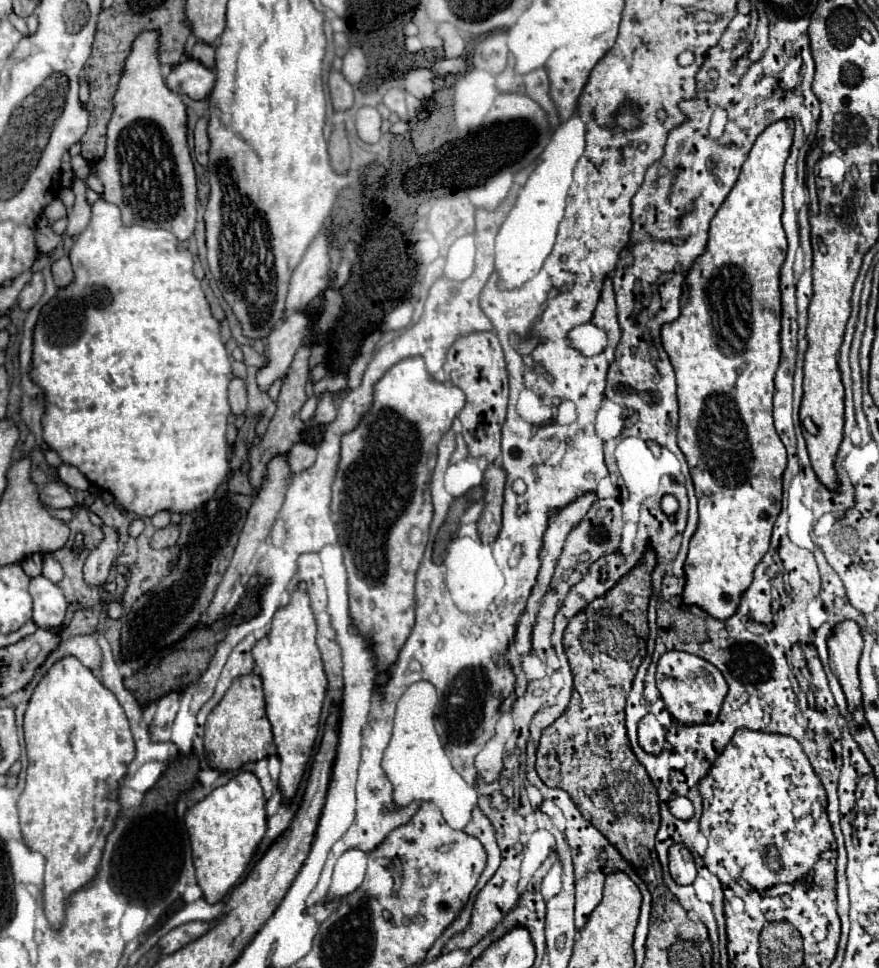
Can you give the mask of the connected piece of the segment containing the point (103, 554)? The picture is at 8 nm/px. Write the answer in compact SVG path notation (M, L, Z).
M90 513L90 520L93 524L100 526L104 531L104 539L100 543L100 547L96 547L94 551L90 551L86 563L84 563L84 579L90 583L90 585L104 585L116 557L118 557L118 531L114 527L108 527L103 524L102 520Z

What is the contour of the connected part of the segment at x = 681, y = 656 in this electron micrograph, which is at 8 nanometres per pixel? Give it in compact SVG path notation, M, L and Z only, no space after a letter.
M666 651L658 661L656 685L666 705L666 711L680 725L712 725L718 721L718 713L728 695L728 683L718 667L698 655L684 651Z

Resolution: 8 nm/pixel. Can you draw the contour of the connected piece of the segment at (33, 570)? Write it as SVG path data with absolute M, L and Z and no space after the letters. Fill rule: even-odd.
M34 553L34 555L30 555L28 559L22 560L20 565L24 569L25 573L31 578L41 575L42 573L41 554Z

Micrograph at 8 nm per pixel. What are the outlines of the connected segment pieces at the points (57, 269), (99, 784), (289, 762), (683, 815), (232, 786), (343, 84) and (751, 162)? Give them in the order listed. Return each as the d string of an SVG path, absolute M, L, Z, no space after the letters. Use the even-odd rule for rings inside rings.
M62 257L58 259L54 265L52 265L52 275L54 275L54 281L60 289L68 287L72 281L74 281L74 271L72 271L72 263L68 257Z
M76 657L58 661L34 689L24 715L24 739L28 751L28 771L26 787L18 799L20 827L26 845L32 851L42 853L46 859L42 889L44 913L52 929L60 929L66 919L68 897L88 887L98 877L106 839L120 813L120 801L114 799L114 791L128 773L128 765L136 755L136 745L118 699Z
M300 585L292 593L290 603L274 615L272 631L256 643L252 655L256 665L260 667L266 699L266 717L272 725L274 745L282 761L278 787L284 797L284 805L290 805L308 769L328 689L328 679L324 675L320 651L316 647L316 621L306 595L306 585Z
M676 797L670 801L670 813L682 821L688 821L694 815L694 807L686 797Z
M240 773L228 785L214 789L206 799L186 811L192 857L198 885L208 903L220 903L242 877L266 833L266 799L252 773Z
M332 71L330 79L328 79L328 87L330 87L330 99L336 111L344 111L350 109L354 103L354 93L352 93L352 85L344 79L344 75L340 71Z
M782 119L772 123L768 129L764 129L752 151L748 153L748 159L742 165L740 177L734 185L734 189L730 191L730 195L726 197L726 201L722 203L722 207L718 209L718 213L714 215L712 223L710 223L710 239L706 245L706 253L702 257L698 257L698 261L692 265L690 273L686 275L684 281L684 291L682 291L682 313L678 317L678 321L664 325L662 327L662 345L664 351L670 357L670 363L676 371L676 383L678 383L678 403L680 403L680 423L678 423L678 447L682 449L682 453L688 459L688 467L694 479L694 487L696 487L696 497L698 497L698 513L700 513L700 521L698 521L698 529L690 541L690 551L688 551L688 559L684 563L684 573L686 573L686 589L684 589L684 603L686 605L696 605L702 611L706 611L708 615L712 615L714 619L726 621L730 619L740 605L742 593L752 585L754 579L754 569L756 565L762 561L762 557L766 555L766 551L770 549L770 537L772 537L772 527L774 521L780 513L782 507L782 475L786 471L788 459L786 459L786 447L782 445L776 429L774 429L774 421L772 421L772 395L774 395L774 375L778 371L778 363L780 363L780 319L782 319L782 291L780 291L780 269L786 261L786 233L782 227L782 175L784 175L784 163L790 155L790 147L792 147L792 139L794 139L794 121L792 119Z

